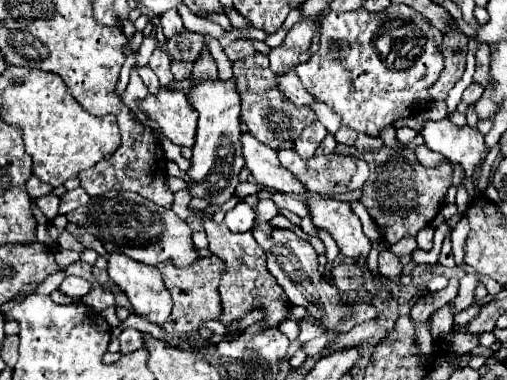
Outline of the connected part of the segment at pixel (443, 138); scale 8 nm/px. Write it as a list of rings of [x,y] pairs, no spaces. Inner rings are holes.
[[[448,118],[438,122],[426,122],[420,134],[424,136],[424,144],[430,150],[444,154],[450,162],[456,162],[464,168],[466,192],[468,196],[474,196],[474,184],[472,184],[474,170],[488,156],[484,134],[480,134],[476,128],[470,126],[458,128]]]

